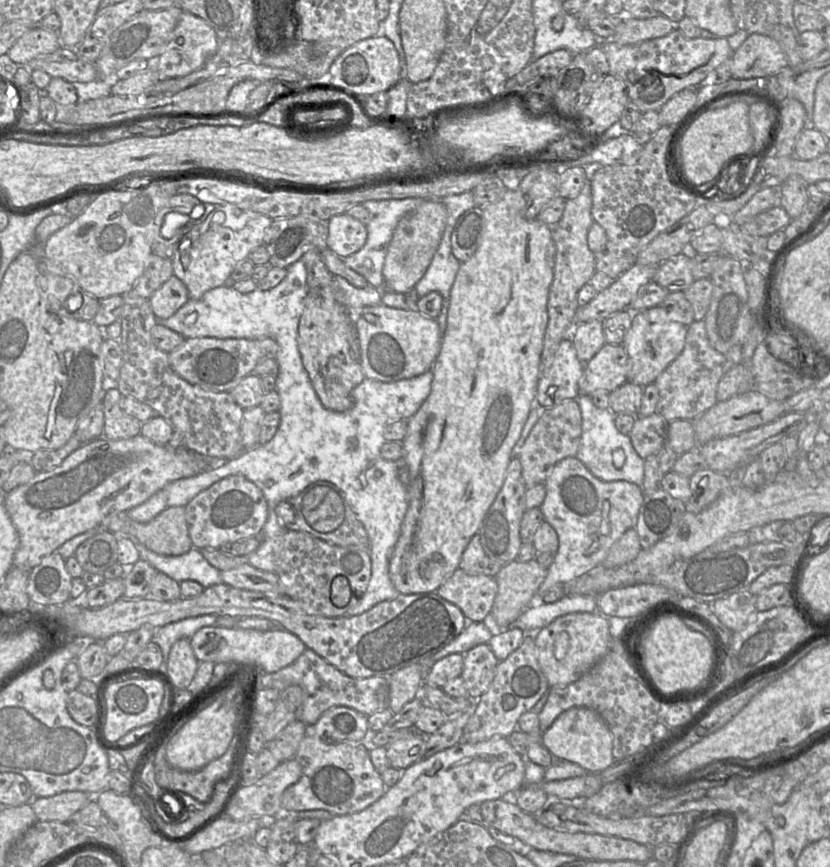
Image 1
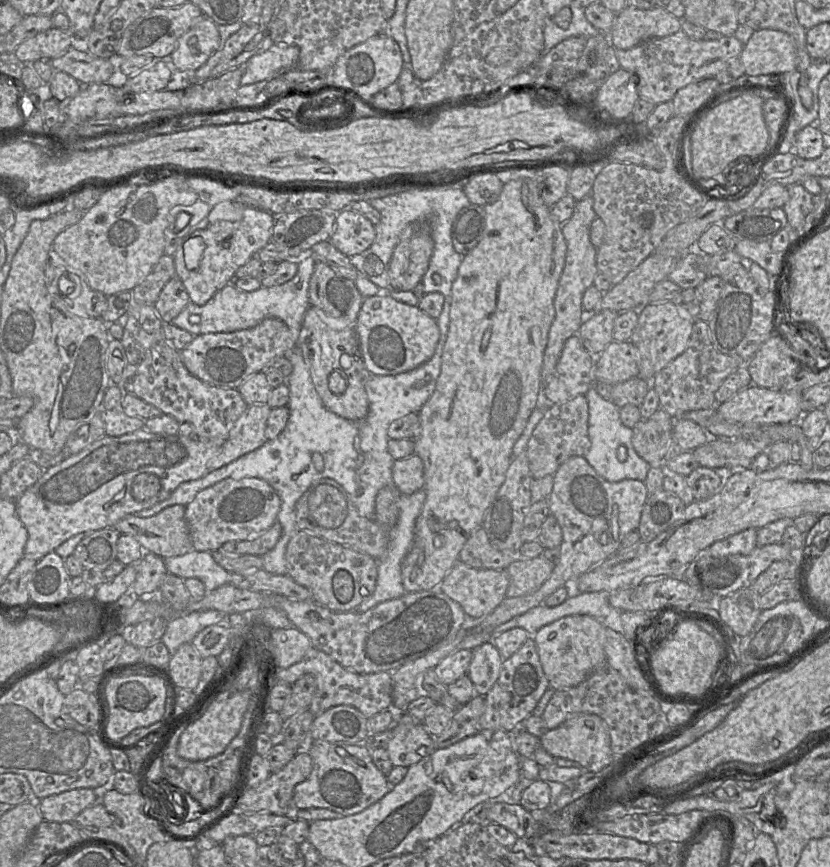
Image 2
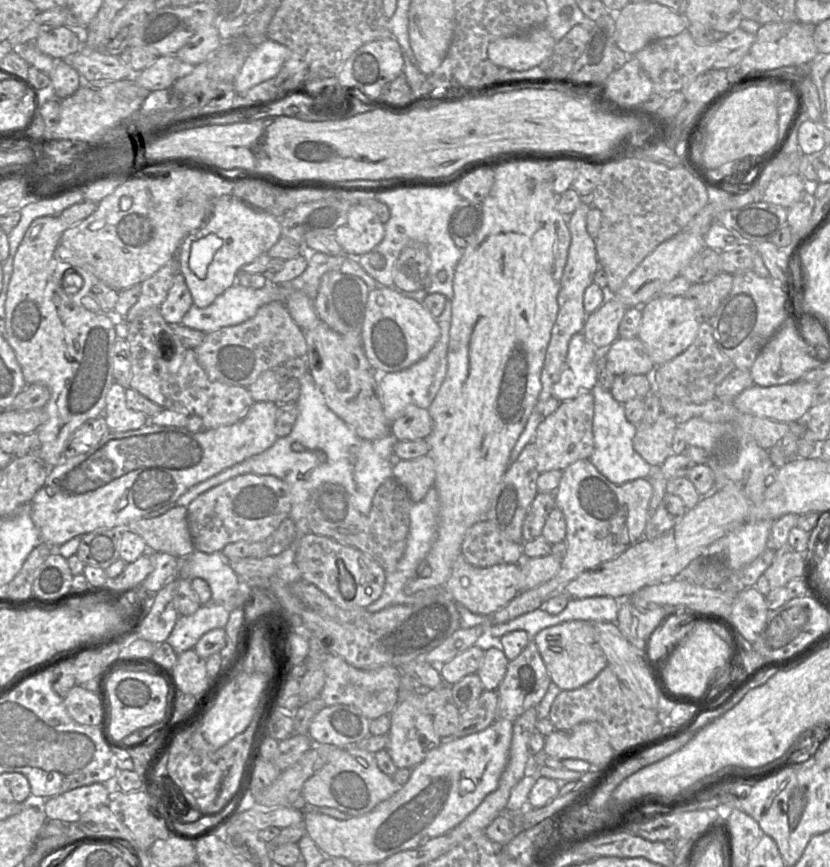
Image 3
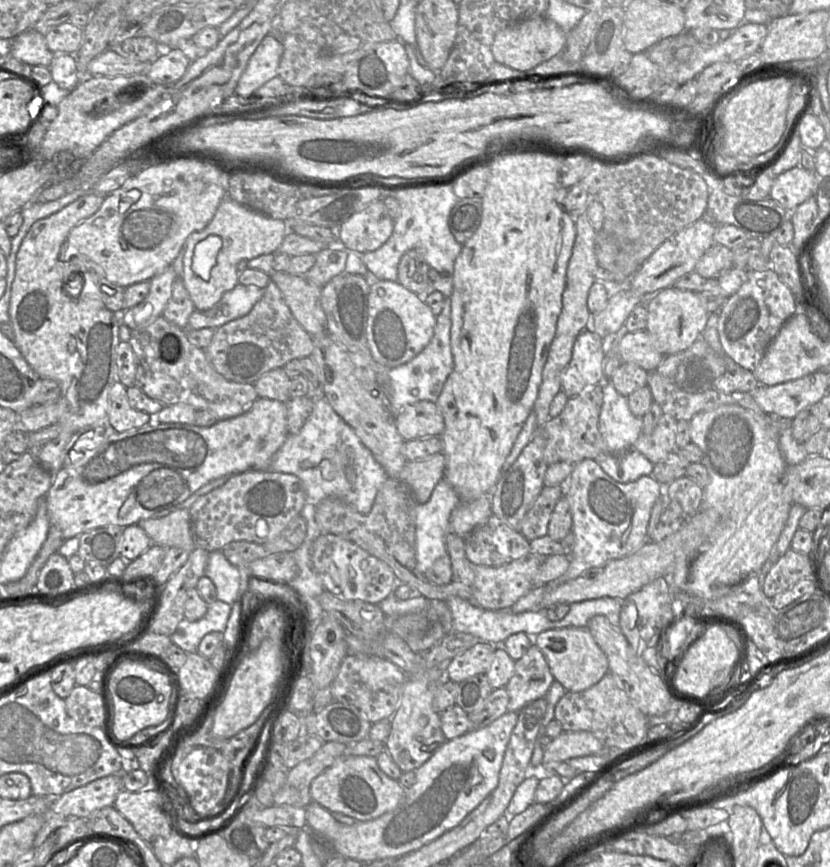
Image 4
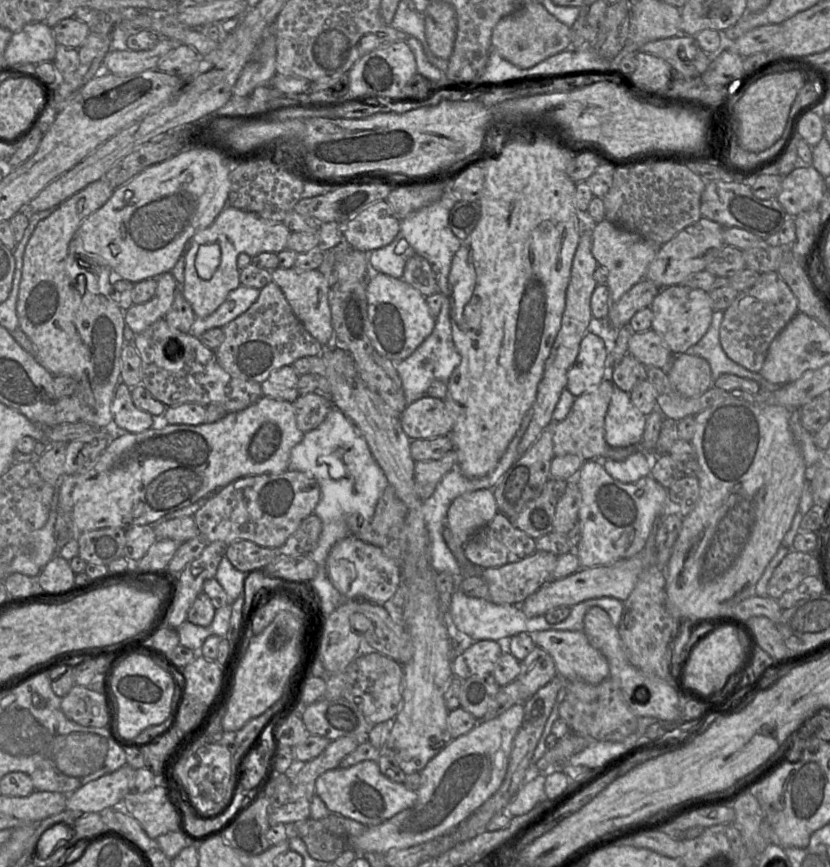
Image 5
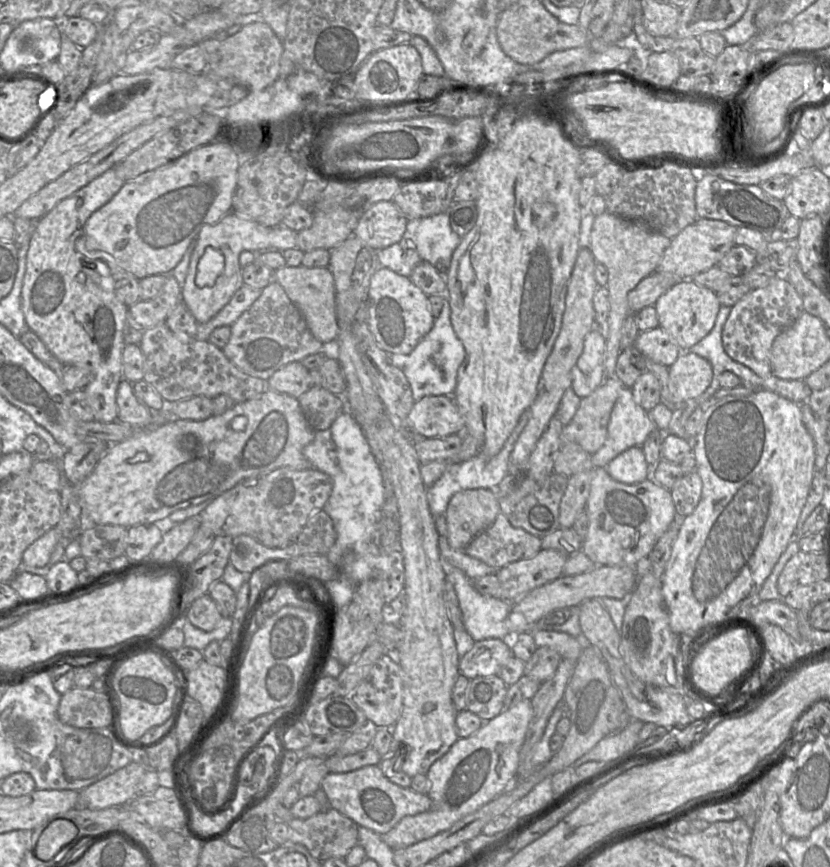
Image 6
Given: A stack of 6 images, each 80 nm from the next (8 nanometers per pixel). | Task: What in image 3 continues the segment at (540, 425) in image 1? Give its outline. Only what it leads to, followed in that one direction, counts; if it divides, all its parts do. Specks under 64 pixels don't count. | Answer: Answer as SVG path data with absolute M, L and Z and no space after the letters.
M581 392L575 398L561 402L553 413L543 418L532 440L536 447L537 470L540 474L551 470L563 471L578 460L590 458L594 451L593 415L592 393Z

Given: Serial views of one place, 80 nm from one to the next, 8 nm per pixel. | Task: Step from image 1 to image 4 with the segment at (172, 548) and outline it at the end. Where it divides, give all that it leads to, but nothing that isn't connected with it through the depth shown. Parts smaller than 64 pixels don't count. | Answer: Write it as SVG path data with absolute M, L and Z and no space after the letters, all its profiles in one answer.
M187 509L171 512L160 519L146 519L139 525L149 536L152 544L165 548L181 548L193 551L196 544L190 530L190 515Z

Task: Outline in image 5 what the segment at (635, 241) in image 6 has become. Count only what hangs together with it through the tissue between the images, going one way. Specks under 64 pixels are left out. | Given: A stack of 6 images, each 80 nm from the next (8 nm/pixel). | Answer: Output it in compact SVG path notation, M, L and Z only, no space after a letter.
M604 219L592 230L592 255L597 263L608 270L607 288L610 304L617 302L635 284L645 278L649 265L655 259L658 246L636 232L626 230Z

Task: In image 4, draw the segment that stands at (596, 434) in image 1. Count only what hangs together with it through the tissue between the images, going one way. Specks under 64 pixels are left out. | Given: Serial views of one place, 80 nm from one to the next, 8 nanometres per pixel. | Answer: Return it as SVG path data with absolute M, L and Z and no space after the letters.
M609 381L603 382L601 386L603 403L598 428L609 452L594 460L608 476L619 483L628 483L641 476L652 475L654 464L638 451L632 450L633 443L642 433L642 417L637 417L630 411L627 397L618 393Z

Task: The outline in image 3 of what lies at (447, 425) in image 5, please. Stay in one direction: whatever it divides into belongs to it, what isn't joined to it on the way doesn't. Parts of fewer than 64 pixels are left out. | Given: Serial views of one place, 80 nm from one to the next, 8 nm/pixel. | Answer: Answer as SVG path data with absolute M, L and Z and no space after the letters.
M409 407L390 426L395 441L426 439L432 432L433 421L428 409Z

